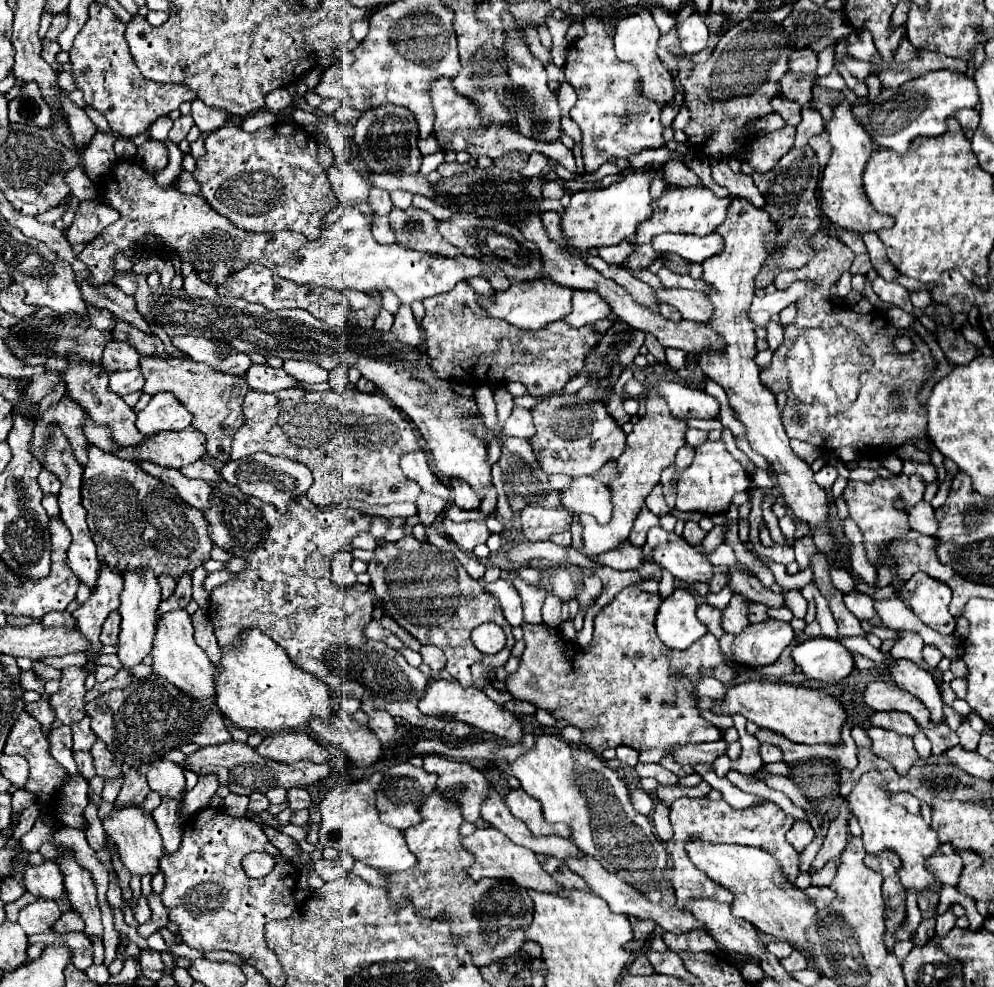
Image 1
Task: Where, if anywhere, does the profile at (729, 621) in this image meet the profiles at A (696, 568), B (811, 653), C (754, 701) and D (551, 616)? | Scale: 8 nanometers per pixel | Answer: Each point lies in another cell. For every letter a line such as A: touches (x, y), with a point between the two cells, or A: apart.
A: apart
B: apart
C: apart
D: apart

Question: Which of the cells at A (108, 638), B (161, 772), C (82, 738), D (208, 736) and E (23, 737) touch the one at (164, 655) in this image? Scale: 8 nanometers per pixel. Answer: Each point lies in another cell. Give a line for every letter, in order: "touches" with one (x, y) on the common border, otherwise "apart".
A: apart
B: apart
C: apart
D: touches (184, 693)
E: apart

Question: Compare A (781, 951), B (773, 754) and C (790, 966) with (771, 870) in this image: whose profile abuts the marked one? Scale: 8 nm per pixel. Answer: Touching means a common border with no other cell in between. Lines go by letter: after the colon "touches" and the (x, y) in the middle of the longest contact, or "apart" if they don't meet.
A: touches (786, 941)
B: apart
C: touches (801, 951)

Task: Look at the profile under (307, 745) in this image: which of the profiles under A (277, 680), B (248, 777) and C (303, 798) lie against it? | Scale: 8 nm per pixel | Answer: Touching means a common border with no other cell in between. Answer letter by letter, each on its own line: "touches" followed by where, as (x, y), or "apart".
A: touches (283, 731)
B: touches (285, 763)
C: apart

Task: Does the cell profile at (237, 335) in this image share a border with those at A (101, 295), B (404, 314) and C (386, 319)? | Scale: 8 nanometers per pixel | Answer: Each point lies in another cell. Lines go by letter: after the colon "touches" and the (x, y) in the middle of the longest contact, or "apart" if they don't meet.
A: touches (139, 312)
B: touches (401, 341)
C: touches (381, 329)

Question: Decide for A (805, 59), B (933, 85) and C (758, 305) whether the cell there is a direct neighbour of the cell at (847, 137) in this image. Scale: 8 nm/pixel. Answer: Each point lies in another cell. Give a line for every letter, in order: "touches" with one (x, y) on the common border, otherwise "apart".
A: apart
B: touches (868, 134)
C: apart

